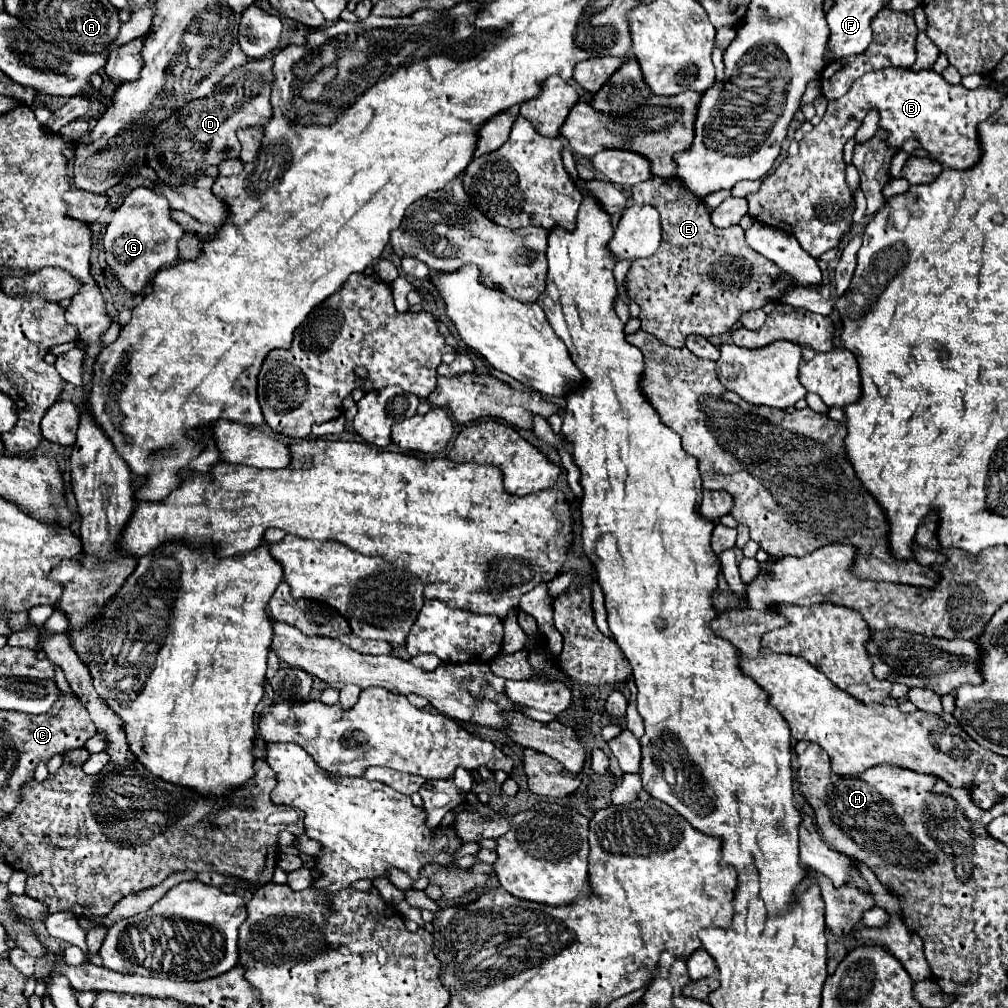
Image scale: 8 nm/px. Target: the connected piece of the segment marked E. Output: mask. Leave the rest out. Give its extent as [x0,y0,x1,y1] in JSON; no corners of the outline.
[627,177,793,347]

